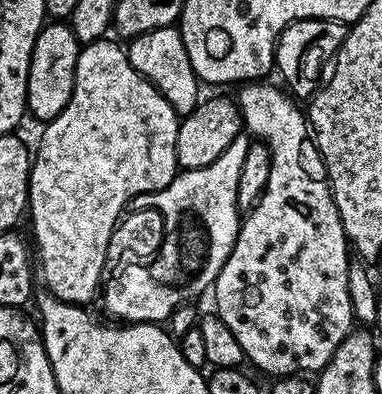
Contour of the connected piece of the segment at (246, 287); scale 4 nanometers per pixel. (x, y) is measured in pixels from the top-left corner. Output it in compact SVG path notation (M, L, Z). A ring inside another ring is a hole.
M251 81L239 86L237 88L238 95L236 94L236 102L238 110L242 112L245 130L255 140L265 143L270 148L270 176L266 182L266 192L258 200L255 207L241 220L234 248L228 257L228 261L224 261L224 269L220 269L220 273L216 277L212 288L212 296L214 295L214 303L218 306L215 307L216 314L224 321L224 325L228 325L228 329L232 329L232 333L236 333L236 341L240 341L243 356L249 362L251 359L260 370L274 375L270 377L285 377L287 375L310 373L306 371L321 372L322 368L328 365L332 353L336 353L340 341L344 341L344 337L350 334L356 320L352 313L350 298L348 297L348 269L352 259L351 256L346 256L348 240L334 204L334 196L330 194L330 184L327 182L326 166L322 160L322 154L318 152L318 147L314 143L312 131L308 126L308 119L304 114L303 108L301 111L297 107L299 104L281 86L278 86L279 88L273 87L272 84L266 82L270 81Z

